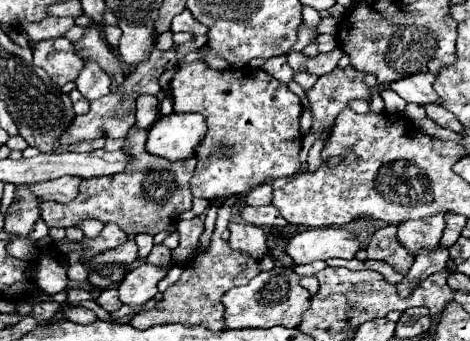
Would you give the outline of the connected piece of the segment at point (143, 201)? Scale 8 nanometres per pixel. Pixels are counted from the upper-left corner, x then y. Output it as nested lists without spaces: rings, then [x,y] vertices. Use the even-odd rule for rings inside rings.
[[[132,130],[128,132],[128,142],[124,146],[126,152],[134,156],[134,168],[132,172],[122,172],[116,176],[104,176],[104,178],[92,178],[84,180],[80,184],[80,194],[70,204],[62,206],[60,202],[42,202],[42,220],[48,228],[68,228],[85,219],[102,220],[102,222],[114,222],[124,230],[128,236],[136,234],[158,234],[162,230],[168,230],[172,224],[180,220],[180,216],[188,210],[192,210],[192,192],[190,192],[190,178],[196,168],[196,158],[170,162],[158,156],[150,156],[144,150],[146,142],[146,130]]]

